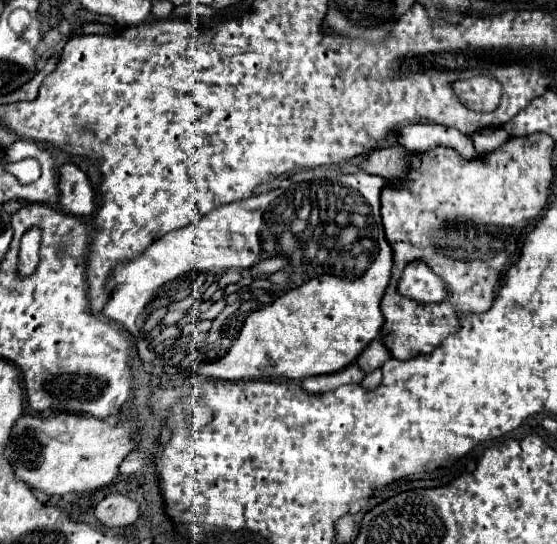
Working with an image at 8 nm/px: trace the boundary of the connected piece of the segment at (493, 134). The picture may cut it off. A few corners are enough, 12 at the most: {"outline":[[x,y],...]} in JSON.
{"outline":[[501,127],[481,129],[473,135],[479,155],[503,145],[509,135]]}

